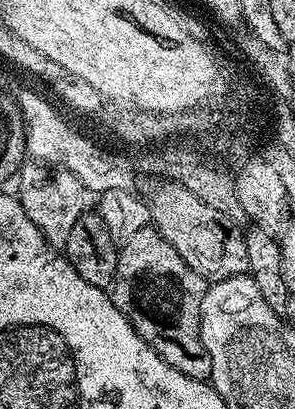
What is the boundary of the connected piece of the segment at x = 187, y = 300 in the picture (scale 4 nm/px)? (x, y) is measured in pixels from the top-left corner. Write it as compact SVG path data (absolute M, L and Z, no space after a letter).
M154 226L137 230L122 241L117 258L117 270L111 280L111 301L125 314L125 318L141 334L143 341L169 366L181 370L194 380L210 381L211 359L205 342L200 338L201 302L205 280L192 270L181 255L165 240Z

